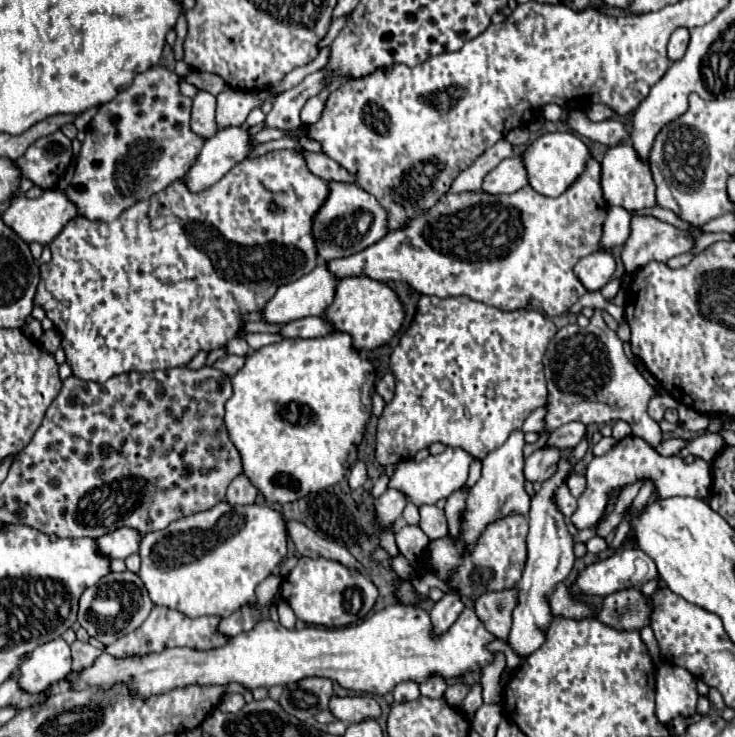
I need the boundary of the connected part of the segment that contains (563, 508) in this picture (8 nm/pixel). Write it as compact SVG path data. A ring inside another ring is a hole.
M564 481L562 485L558 485L558 489L554 491L552 497L554 497L554 503L558 505L558 511L560 511L566 519L576 511L576 499L574 499L574 495L570 493L566 481Z

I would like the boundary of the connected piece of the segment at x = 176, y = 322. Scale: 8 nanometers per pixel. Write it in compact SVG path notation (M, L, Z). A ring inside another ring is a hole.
M282 149L282 151L270 151L256 159L244 159L242 163L234 165L218 183L198 193L190 193L190 189L186 189L186 183L182 179L174 181L162 193L156 193L150 199L138 201L134 207L126 209L118 219L108 221L108 223L90 221L78 215L72 221L68 221L68 225L50 243L52 261L40 265L40 283L34 295L34 305L42 307L46 311L46 317L54 323L54 329L58 331L62 339L66 363L72 367L72 375L78 379L104 383L110 377L116 377L120 373L132 373L132 371L144 373L144 371L158 371L158 369L168 369L168 367L182 367L190 363L198 355L198 351L214 351L214 349L224 347L232 337L236 337L242 331L246 313L262 311L266 307L266 301L274 297L280 285L296 281L298 277L310 273L310 269L318 265L318 251L316 251L316 241L312 235L312 221L314 221L314 213L318 213L318 209L326 203L328 193L330 193L328 181L322 177L314 177L314 173L310 173L302 149L300 151ZM272 203L276 205L276 211L270 209Z

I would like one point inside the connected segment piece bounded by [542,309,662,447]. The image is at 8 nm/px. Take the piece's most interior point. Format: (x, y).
(589, 380)

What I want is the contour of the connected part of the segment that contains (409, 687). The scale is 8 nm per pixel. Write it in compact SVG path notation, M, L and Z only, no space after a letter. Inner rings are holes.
M406 681L406 683L400 683L396 689L394 689L394 701L396 703L408 703L408 701L414 701L420 697L420 691L418 691L418 685L412 683L412 681Z

